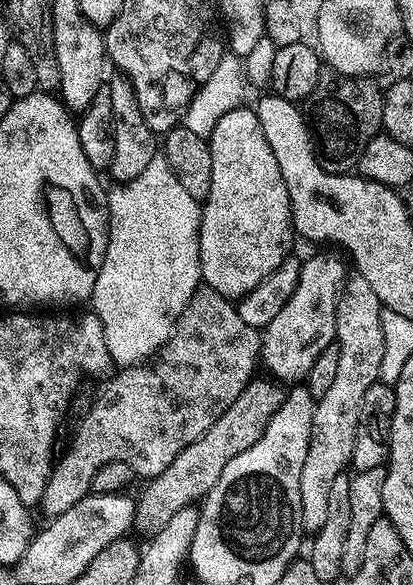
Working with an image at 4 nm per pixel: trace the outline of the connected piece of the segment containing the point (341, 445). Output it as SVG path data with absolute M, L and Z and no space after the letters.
M350 274L345 279L337 297L337 338L339 366L327 393L316 400L315 417L311 421L311 441L307 449L307 461L303 461L303 473L299 473L301 497L301 525L306 532L323 529L327 521L327 501L335 477L346 474L353 462L355 429L359 421L359 405L367 389L381 378L383 365L383 308L375 289L367 285L363 276Z

